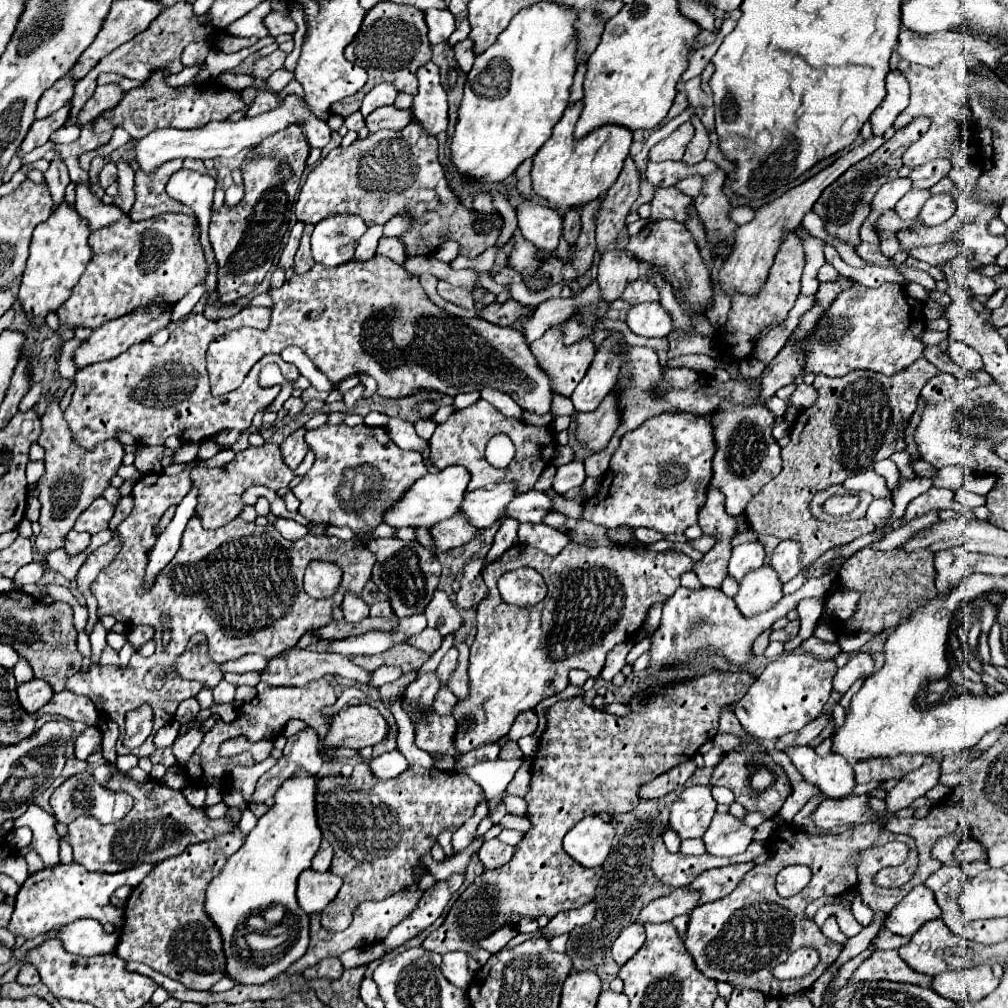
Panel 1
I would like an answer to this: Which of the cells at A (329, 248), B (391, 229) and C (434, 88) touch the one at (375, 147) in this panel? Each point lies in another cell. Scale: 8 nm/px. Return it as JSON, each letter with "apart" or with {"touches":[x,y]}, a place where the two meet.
{"A":{"touches":[343,215]},"B":{"touches":[401,215]},"C":{"touches":[425,128]}}

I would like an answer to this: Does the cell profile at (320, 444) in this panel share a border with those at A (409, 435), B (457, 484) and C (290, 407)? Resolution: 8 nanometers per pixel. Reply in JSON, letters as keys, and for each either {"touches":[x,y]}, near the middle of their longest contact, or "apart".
{"A":{"touches":[399,445]},"B":{"touches":[402,494]},"C":"apart"}

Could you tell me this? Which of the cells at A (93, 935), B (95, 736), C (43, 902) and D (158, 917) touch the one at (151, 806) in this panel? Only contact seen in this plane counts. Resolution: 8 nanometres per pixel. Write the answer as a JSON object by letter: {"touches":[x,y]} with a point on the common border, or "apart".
{"A":"apart","B":"apart","C":{"touches":[110,872]},"D":{"touches":[194,844]}}

